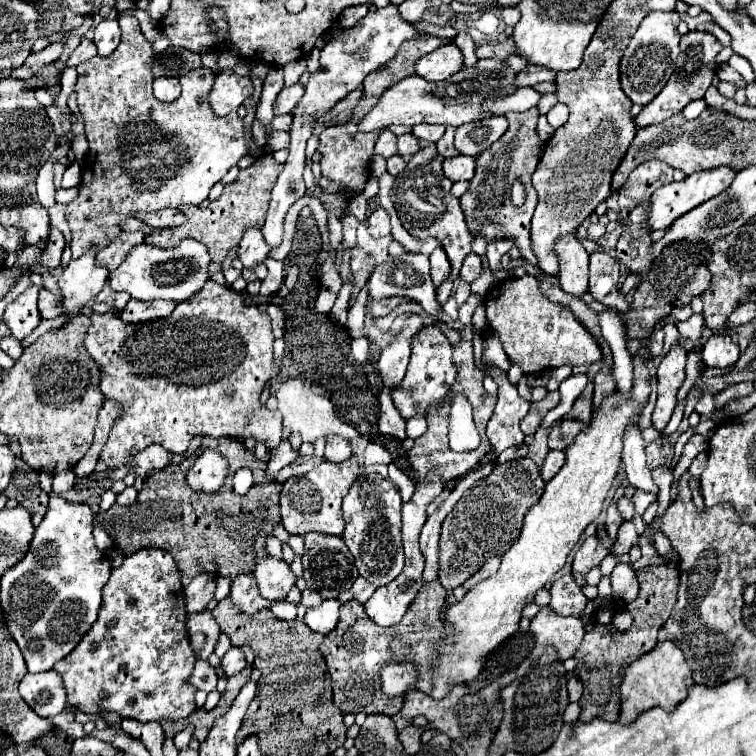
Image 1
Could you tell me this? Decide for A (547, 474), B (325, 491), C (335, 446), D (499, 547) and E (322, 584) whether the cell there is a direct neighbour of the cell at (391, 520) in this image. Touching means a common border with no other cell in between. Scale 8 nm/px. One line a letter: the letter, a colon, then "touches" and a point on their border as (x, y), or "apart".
A: apart
B: touches (341, 508)
C: apart
D: apart
E: touches (351, 555)

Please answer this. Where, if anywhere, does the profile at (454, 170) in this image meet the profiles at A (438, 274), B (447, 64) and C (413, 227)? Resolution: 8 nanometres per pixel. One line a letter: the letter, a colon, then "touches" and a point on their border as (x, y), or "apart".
A: apart
B: apart
C: touches (444, 173)

